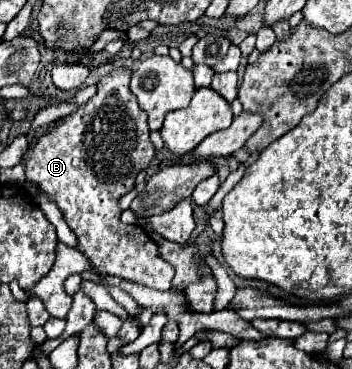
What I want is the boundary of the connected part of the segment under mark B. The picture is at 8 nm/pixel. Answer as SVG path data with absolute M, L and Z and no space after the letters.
M117 69L111 75L103 77L97 83L97 95L81 105L75 113L67 115L65 121L61 121L51 133L43 135L37 145L25 153L23 161L27 165L27 181L37 183L57 203L67 225L77 237L77 249L89 259L97 273L169 291L175 269L157 255L157 245L145 229L139 229L139 225L125 225L119 219L119 199L135 187L137 173L147 169L155 155L153 143L149 141L147 113L139 107L137 99L129 91L129 79L129 69Z

